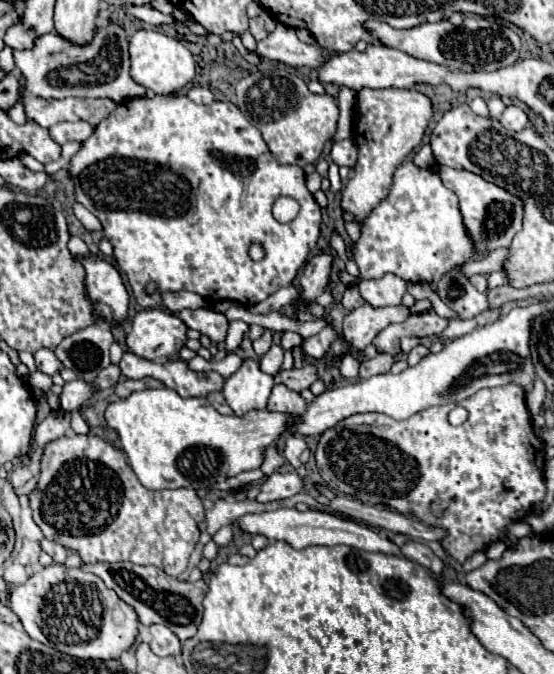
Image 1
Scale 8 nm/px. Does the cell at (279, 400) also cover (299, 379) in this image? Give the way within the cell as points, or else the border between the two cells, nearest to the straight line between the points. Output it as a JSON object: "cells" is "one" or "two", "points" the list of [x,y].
{"cells":"two","points":[[274,384],[283,384],[290,390],[300,393]]}

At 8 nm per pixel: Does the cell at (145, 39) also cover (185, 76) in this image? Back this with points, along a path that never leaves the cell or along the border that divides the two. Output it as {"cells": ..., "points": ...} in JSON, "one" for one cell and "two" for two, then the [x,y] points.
{"cells":"one","points":[[169,51]]}

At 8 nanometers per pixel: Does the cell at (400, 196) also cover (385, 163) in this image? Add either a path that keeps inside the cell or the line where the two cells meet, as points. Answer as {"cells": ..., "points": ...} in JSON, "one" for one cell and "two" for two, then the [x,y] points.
{"cells":"two","points":[[362,225],[364,225],[366,218],[370,216],[372,210],[386,200],[392,189],[394,172],[400,167],[400,164],[403,164],[408,159]]}

